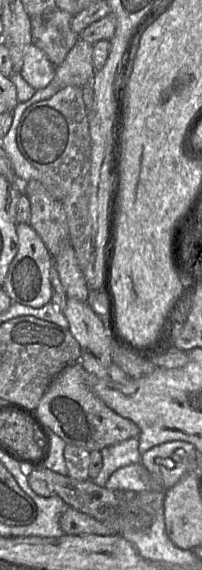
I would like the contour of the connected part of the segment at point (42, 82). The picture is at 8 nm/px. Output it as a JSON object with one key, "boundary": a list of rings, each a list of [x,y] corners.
{"boundary":[[[32,43],[24,50],[21,74],[35,90],[39,90],[53,81],[55,66],[44,51]]]}

